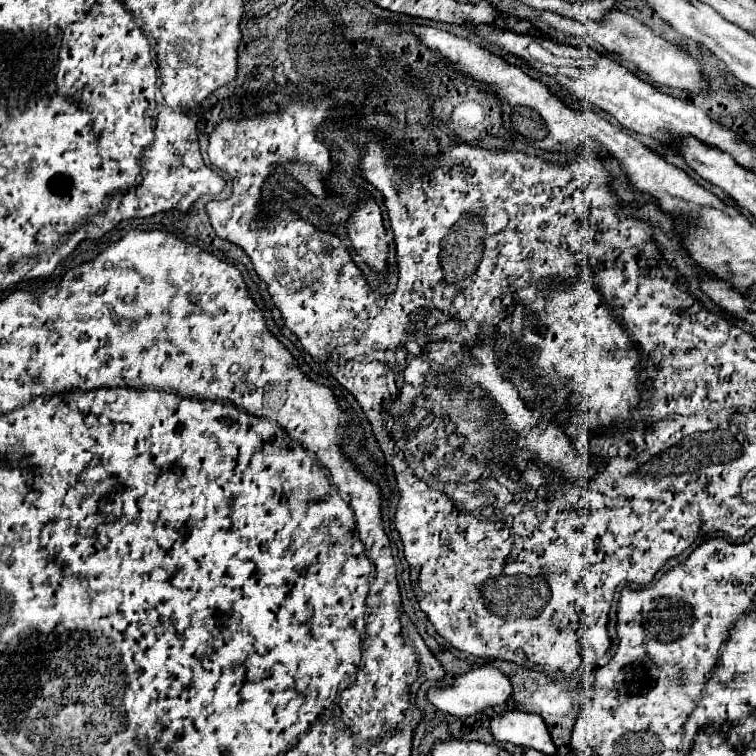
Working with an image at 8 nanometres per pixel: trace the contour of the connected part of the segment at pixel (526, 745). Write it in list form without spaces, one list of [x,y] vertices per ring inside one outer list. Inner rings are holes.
[[[507,711],[501,717],[491,719],[491,733],[495,741],[507,741],[523,749],[537,749],[545,755],[557,755],[557,747],[539,715]]]

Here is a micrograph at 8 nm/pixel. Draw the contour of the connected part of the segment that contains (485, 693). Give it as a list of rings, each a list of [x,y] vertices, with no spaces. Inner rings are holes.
[[[479,667],[471,669],[469,673],[457,677],[457,681],[451,687],[431,687],[427,691],[427,699],[443,713],[455,715],[455,717],[469,717],[475,713],[481,713],[489,707],[503,705],[511,697],[511,683],[509,679],[495,667]]]

